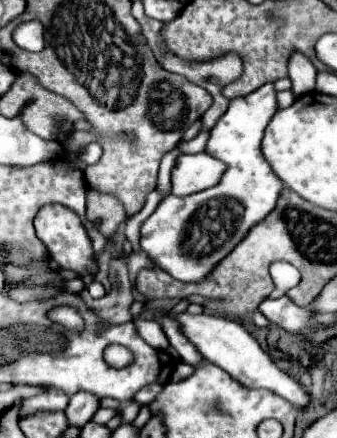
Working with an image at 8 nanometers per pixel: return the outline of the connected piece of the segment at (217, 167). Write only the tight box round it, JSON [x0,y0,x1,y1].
[173,153,225,195]

